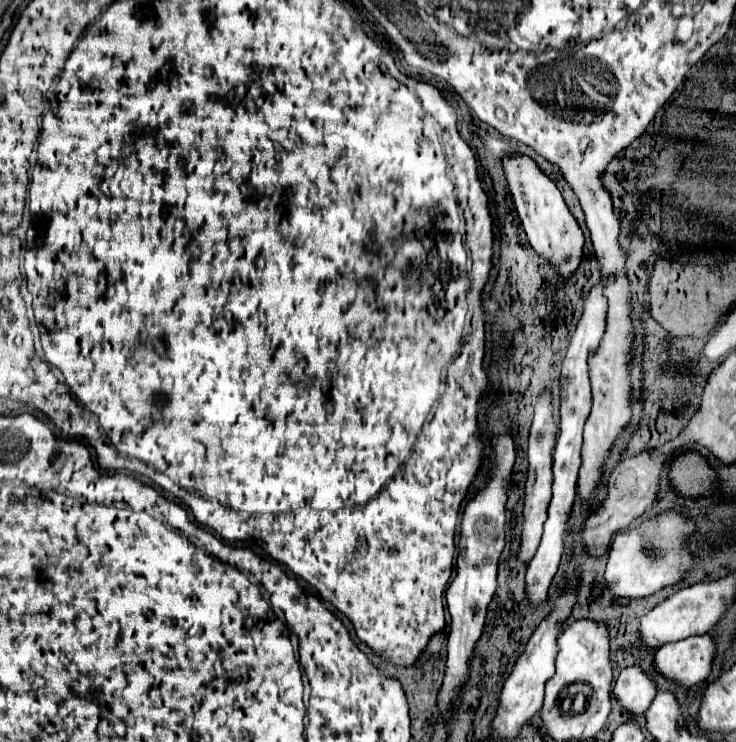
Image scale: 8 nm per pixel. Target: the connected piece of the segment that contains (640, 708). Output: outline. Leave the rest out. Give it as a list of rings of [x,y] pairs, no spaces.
[[[627,666],[625,670],[621,670],[613,692],[621,708],[635,716],[643,714],[653,702],[657,694],[657,682],[651,676],[647,676],[641,670],[641,666]]]

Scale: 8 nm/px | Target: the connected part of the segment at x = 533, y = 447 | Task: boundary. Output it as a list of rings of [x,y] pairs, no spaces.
[[[541,392],[537,406],[535,406],[535,418],[531,424],[529,432],[529,478],[525,486],[525,506],[523,506],[523,540],[519,548],[519,560],[529,562],[539,546],[541,532],[543,532],[543,522],[547,520],[547,506],[551,500],[551,486],[553,486],[553,448],[557,444],[559,436],[559,426],[553,422],[553,404],[551,404],[551,394]]]

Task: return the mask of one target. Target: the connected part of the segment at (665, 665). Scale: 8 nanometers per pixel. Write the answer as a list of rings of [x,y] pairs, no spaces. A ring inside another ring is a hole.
[[[709,634],[689,636],[685,640],[661,646],[655,654],[653,668],[659,674],[689,688],[707,680],[715,660],[715,650],[717,644]]]

